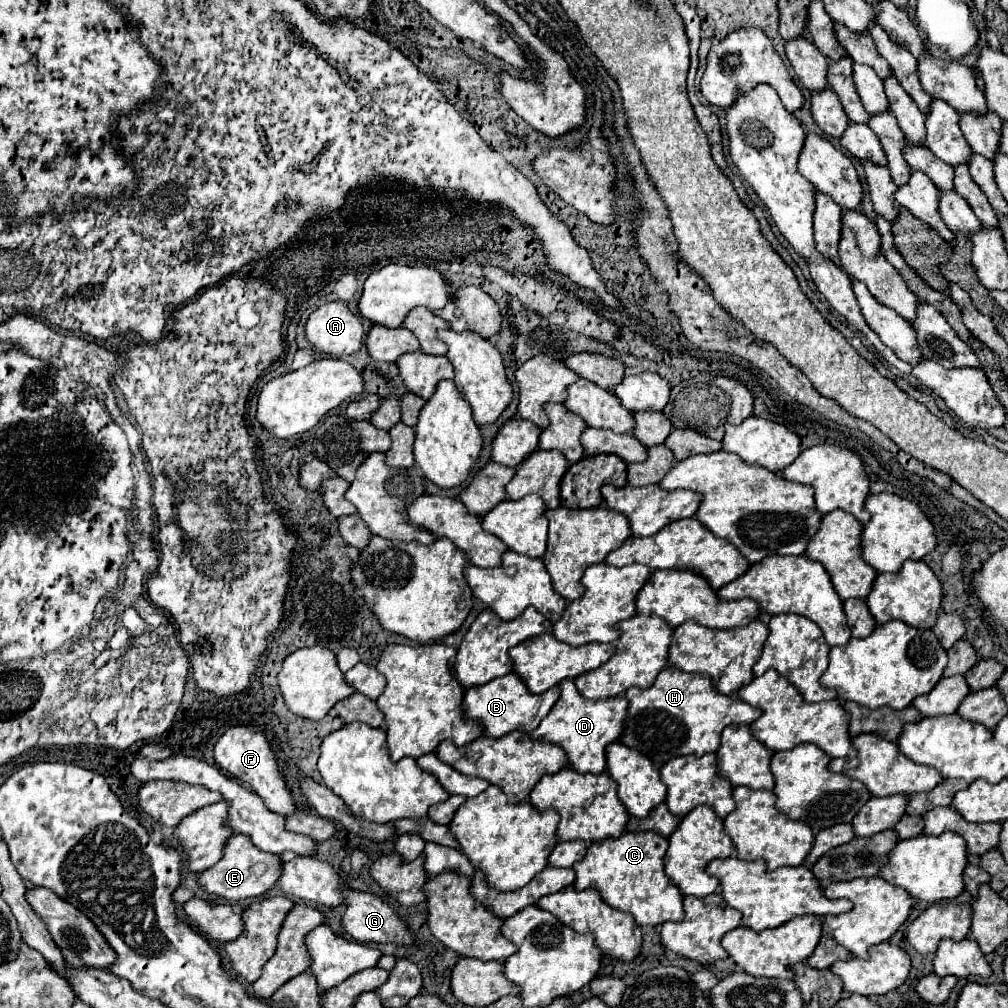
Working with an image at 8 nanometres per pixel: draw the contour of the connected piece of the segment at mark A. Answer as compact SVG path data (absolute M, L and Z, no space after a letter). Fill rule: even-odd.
M332 301L318 307L308 323L306 337L320 353L344 357L356 353L364 343L364 327L344 301Z

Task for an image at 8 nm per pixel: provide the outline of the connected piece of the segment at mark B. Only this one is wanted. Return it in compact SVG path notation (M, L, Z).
M508 673L506 677L496 677L494 681L490 681L490 685L470 687L464 693L464 707L466 707L466 717L472 717L474 721L478 719L480 725L484 725L486 735L498 739L512 731L532 733L540 725L540 721L548 715L558 697L560 697L558 685L550 687L542 695L534 695L528 691L524 681L516 673Z

